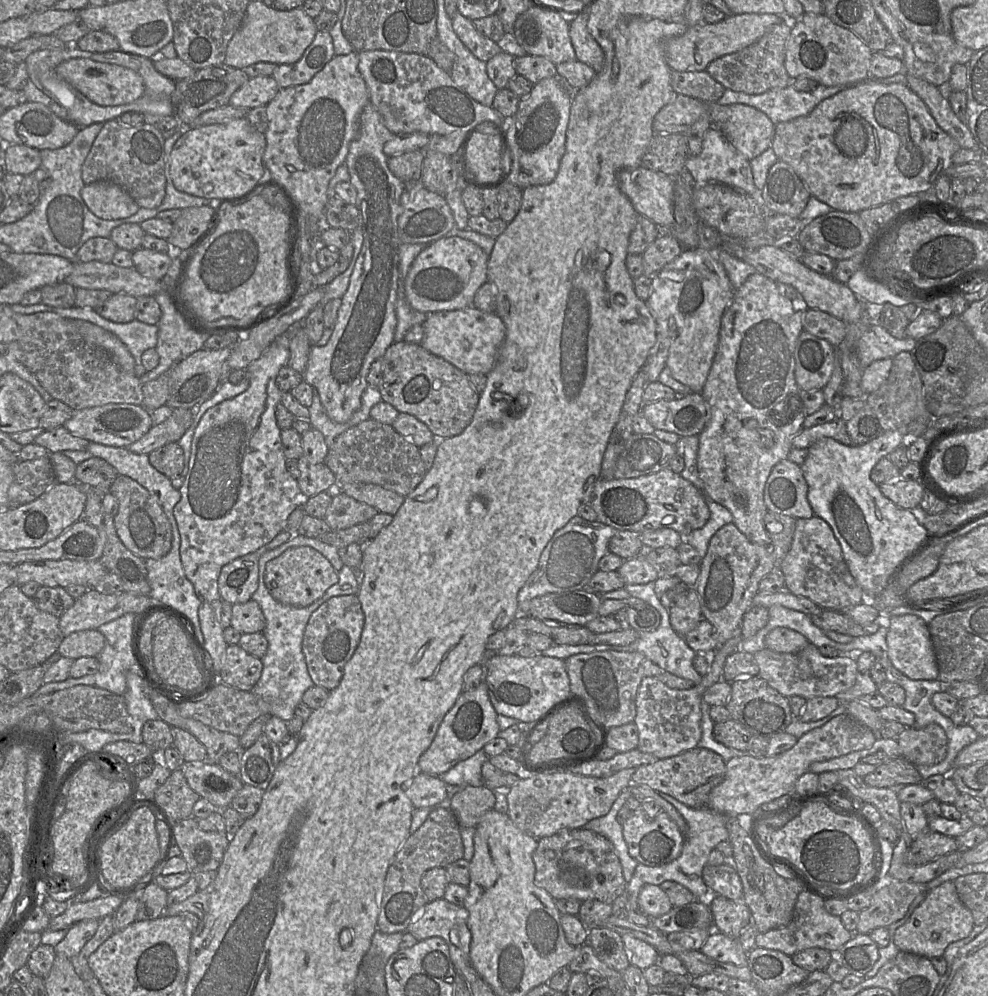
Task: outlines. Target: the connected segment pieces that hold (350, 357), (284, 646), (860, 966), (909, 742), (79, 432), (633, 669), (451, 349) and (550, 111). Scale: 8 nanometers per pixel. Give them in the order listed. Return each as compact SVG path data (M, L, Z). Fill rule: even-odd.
M369 103L360 115L359 133L350 143L345 160L349 182L357 190L356 206L361 214L363 245L350 276L348 289L341 298L331 337L324 346L311 346L303 373L303 381L317 390L325 412L337 423L348 422L360 408L372 363L382 358L394 343L399 248L402 244L398 218L401 213L400 198L405 190L405 183L389 169L388 157L383 150L384 145L394 136L376 108Z
M269 551L259 559L258 587L252 595L252 599L259 604L265 617L263 634L268 641L268 649L261 659L263 664L261 677L251 691L270 704L271 715L288 722L295 717L295 708L302 703L304 692L315 685L308 673L302 652L302 639L309 618L320 605L331 597L357 595L359 575L356 570L344 564L338 571L338 582L331 586L321 598L307 607L293 607L276 601L268 591L264 581L264 569L268 559Z
M854 932L854 936L846 942L836 953L836 957L853 975L863 977L872 969L875 962L879 958L879 946L874 942L868 934Z
M935 723L924 728L907 727L898 737L900 756L917 765L936 765L948 749L945 731Z
M110 403L76 410L73 416L64 423L64 427L74 436L120 448L128 448L144 436L152 426L150 412L143 406L128 403Z
M611 650L579 653L564 661L571 693L585 703L590 714L603 723L608 730L634 722L637 691L643 678L656 678L667 687L678 690L687 690L695 685L691 680L662 669L639 652Z
M475 306L427 314L423 328L422 347L467 375L488 374L493 369L506 335L506 326L496 313L484 312Z
M552 77L534 84L528 96L519 98L516 114L505 125L513 159L509 182L525 189L550 184L556 178L566 151L572 97L562 87L561 80Z

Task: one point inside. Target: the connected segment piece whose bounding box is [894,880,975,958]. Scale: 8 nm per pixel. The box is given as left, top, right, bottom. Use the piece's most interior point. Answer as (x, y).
(942, 918)

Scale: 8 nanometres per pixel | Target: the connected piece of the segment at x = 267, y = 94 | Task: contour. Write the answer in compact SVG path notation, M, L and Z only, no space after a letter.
M272 76L249 78L232 94L229 104L244 109L267 106L279 91L280 87Z

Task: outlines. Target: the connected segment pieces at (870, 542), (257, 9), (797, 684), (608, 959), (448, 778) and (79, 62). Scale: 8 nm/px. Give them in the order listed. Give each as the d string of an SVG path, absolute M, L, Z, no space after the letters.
M898 430L884 431L867 443L853 446L844 445L833 438L822 438L809 447L808 455L801 465L803 476L808 484L807 497L814 514L830 525L841 546L851 575L867 596L877 596L884 590L892 570L927 532L911 509L901 508L885 497L879 486L870 478L870 472L875 464L899 446L908 447L908 441Z
M250 1L240 27L227 45L223 63L238 69L258 62L293 64L313 42L317 31L313 18L302 8L281 11L268 7L263 1Z
M811 643L796 653L780 653L765 647L754 653L754 658L759 667L758 676L787 698L835 697L854 685L858 672L855 657L826 657Z
M607 927L591 928L588 934L588 944L609 967L621 972L630 965L622 935L616 931Z
M482 750L468 759L459 762L439 777L447 786L484 786L482 765L489 760L489 756Z
M72 58L55 68L57 77L78 90L99 106L119 106L135 102L142 97L145 88L142 77L135 71L116 64L94 61L89 58Z

